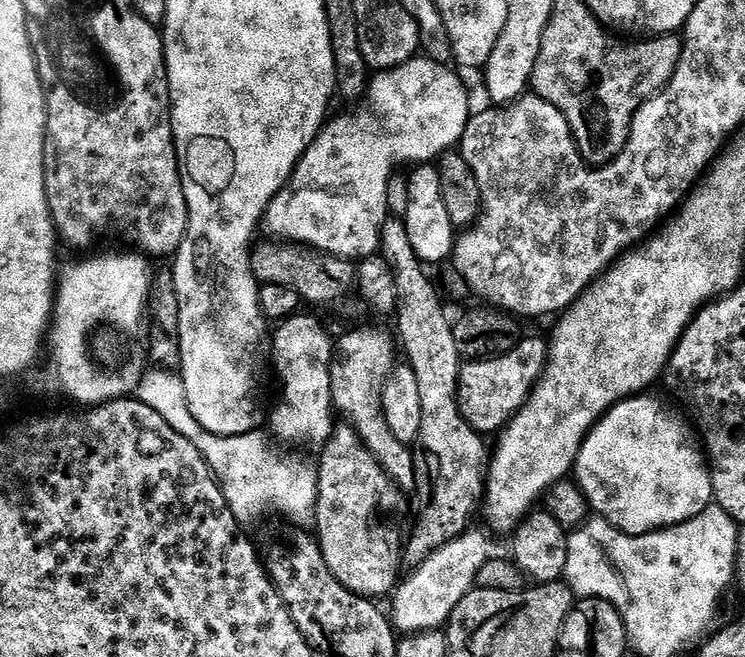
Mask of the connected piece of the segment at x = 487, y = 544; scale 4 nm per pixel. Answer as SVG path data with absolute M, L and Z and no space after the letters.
M475 528L429 553L427 559L415 567L416 572L408 580L403 579L393 593L392 612L390 608L393 629L402 634L413 634L445 627L458 602L475 587L478 570L487 561L503 559L505 554L488 533Z

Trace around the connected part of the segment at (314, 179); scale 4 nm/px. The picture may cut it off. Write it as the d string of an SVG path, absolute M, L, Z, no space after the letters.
M417 58L408 64L373 75L366 89L368 108L361 112L344 112L336 117L333 115L292 171L291 191L308 192L313 188L316 192L329 192L336 204L342 203L345 196L348 201L344 208L338 209L336 216L326 217L324 224L312 224L312 216L306 209L300 208L297 212L292 209L291 191L285 190L268 203L268 209L264 212L262 224L268 227L272 235L269 237L280 242L301 244L329 256L345 257L353 262L375 257L379 253L376 251L380 248L380 227L388 220L388 183L392 180L392 171L399 164L415 166L443 157L459 145L470 119L468 92L463 82L446 65L424 59Z

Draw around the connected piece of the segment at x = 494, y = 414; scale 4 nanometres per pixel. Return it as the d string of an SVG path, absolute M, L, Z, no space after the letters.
M532 336L528 340L527 337L506 354L492 356L489 360L474 360L461 367L458 393L460 413L468 420L471 428L481 434L496 434L515 418L548 364L548 345L547 339L539 340Z

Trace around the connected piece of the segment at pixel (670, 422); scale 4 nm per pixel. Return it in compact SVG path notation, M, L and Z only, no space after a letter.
M641 394L631 396L629 400L624 400L620 404L615 404L614 407L595 424L587 438L585 438L584 444L580 447L580 453L576 459L576 467L574 469L575 479L578 481L584 495L588 497L588 502L593 513L599 514L603 519L610 521L616 528L621 528L623 532L629 532L631 536L641 536L647 532L670 528L673 524L686 522L690 518L697 516L704 508L709 507L709 505L713 503L714 497L712 495L712 473L710 471L710 465L705 453L702 451L701 441L698 439L693 425L689 423L683 415L681 416L682 417L680 417L670 405L663 404L660 400L655 400L652 394Z

